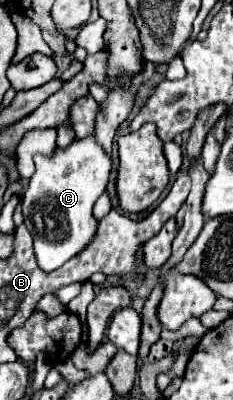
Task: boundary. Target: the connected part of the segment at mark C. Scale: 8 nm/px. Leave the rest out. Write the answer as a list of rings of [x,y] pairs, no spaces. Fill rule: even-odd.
[[[94,136],[74,140],[68,148],[58,148],[52,158],[36,156],[36,172],[30,178],[28,190],[24,192],[22,210],[24,224],[34,238],[34,252],[38,260],[56,260],[56,238],[48,238],[48,222],[66,222],[68,234],[64,242],[72,242],[72,254],[80,254],[96,236],[98,220],[92,214],[96,200],[104,194],[110,180],[112,162],[94,140]],[[30,218],[30,222],[28,222]]]

